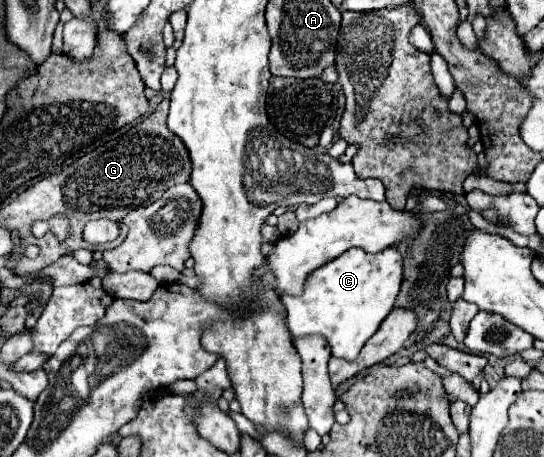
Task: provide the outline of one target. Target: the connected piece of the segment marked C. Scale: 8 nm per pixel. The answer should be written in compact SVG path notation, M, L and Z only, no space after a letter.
M350 248L342 256L312 272L306 278L304 292L300 296L280 296L288 314L288 330L294 338L312 334L324 336L332 356L354 360L362 350L362 344L366 344L366 340L378 330L380 322L392 312L400 282L402 256L396 248L386 248L378 254Z

